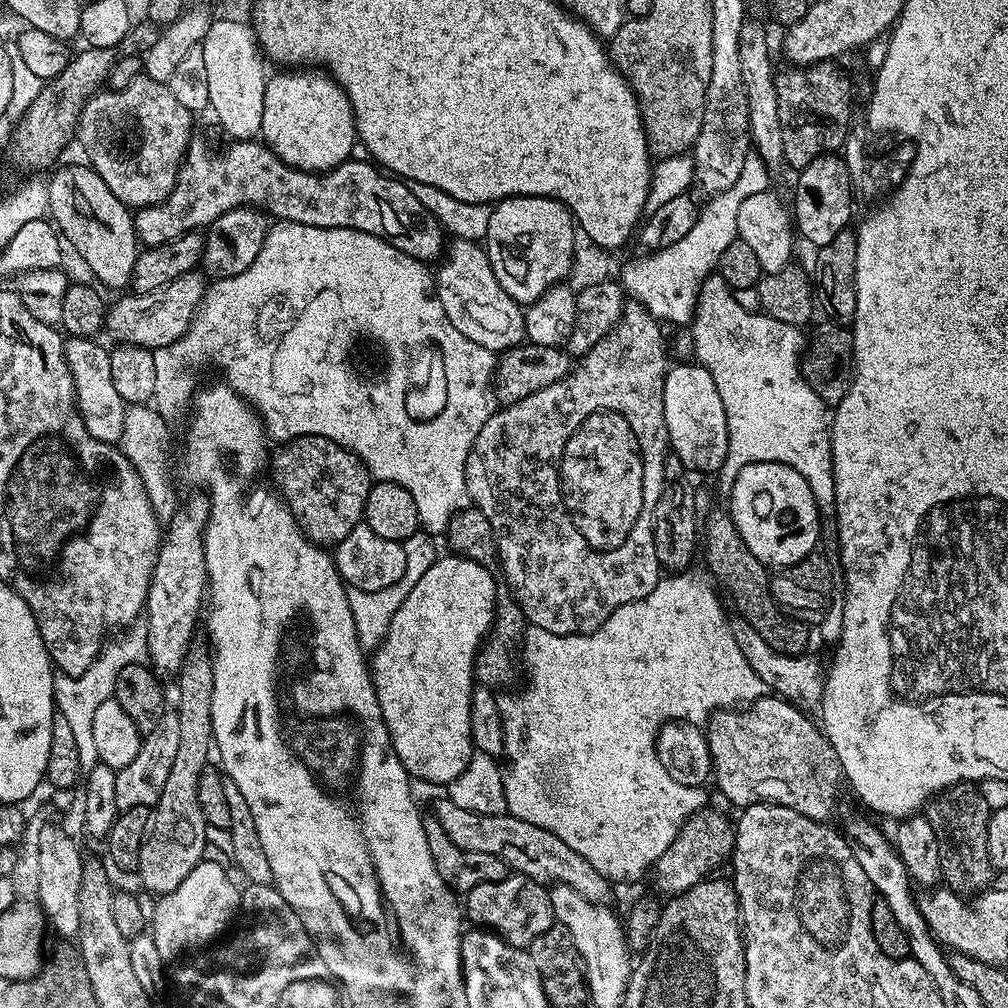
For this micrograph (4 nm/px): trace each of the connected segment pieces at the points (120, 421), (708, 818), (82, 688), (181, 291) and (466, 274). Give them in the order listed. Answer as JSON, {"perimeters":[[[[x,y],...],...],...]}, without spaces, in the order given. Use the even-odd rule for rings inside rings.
{"perimeters":[[[[68,336],[64,341],[64,353],[76,387],[76,411],[83,418],[86,430],[104,444],[115,445],[124,429],[126,405],[110,375],[109,349],[96,342],[86,336]]],[[[701,810],[696,812],[678,830],[678,838],[666,846],[662,858],[654,865],[656,872],[656,888],[664,898],[681,896],[688,892],[697,882],[705,879],[720,863],[727,861],[732,854],[732,847],[736,841],[736,830],[733,821],[723,811]]],[[[105,647],[97,656],[96,661],[80,676],[60,678],[56,682],[56,710],[59,715],[70,722],[72,733],[78,742],[81,769],[93,768],[98,763],[94,750],[94,710],[102,706],[102,702],[113,699],[116,690],[116,679],[127,664],[137,659],[132,648]]],[[[193,270],[182,274],[182,278],[174,278],[166,286],[162,286],[153,292],[142,292],[139,294],[124,294],[121,300],[111,301],[106,312],[106,328],[112,331],[113,341],[121,344],[141,344],[143,348],[158,349],[173,344],[190,326],[190,322],[196,317],[196,311],[200,309],[200,303],[206,291],[205,273],[200,270]]],[[[453,239],[438,267],[440,273],[437,271],[434,276],[435,297],[458,334],[466,334],[470,342],[478,342],[478,346],[497,354],[515,348],[525,339],[524,308],[502,290],[494,270],[488,265],[487,251],[479,243]]]]}

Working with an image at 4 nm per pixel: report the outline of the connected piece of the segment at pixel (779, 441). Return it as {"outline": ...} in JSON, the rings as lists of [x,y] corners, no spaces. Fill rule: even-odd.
{"outline":[[[711,274],[702,282],[701,292],[698,294],[696,311],[690,323],[692,329],[692,348],[696,351],[694,356],[695,363],[704,367],[710,372],[716,387],[718,395],[722,398],[722,404],[725,407],[726,422],[729,428],[729,452],[725,458],[724,464],[718,471],[718,478],[724,490],[731,489],[732,484],[738,478],[738,474],[746,466],[757,464],[758,462],[774,462],[775,464],[785,464],[794,470],[798,470],[798,474],[802,474],[802,478],[808,480],[810,490],[814,494],[816,504],[820,507],[821,517],[832,518],[836,514],[836,491],[834,490],[834,470],[832,469],[832,433],[830,431],[830,416],[826,411],[826,405],[822,398],[818,398],[818,394],[814,394],[814,390],[805,382],[804,376],[800,372],[800,362],[802,353],[806,348],[806,336],[803,336],[801,329],[795,324],[787,324],[786,322],[778,322],[778,318],[767,316],[762,310],[751,312],[744,304],[739,304],[735,300],[736,297],[727,282],[719,274]]]}

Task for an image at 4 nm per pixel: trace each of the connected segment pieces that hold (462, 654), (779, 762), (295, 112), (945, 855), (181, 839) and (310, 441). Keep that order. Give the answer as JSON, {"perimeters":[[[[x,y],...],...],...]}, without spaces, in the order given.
{"perimeters":[[[[441,555],[434,562],[434,566],[430,566],[430,570],[426,570],[426,574],[422,574],[422,578],[418,578],[418,582],[410,590],[410,594],[406,594],[402,606],[398,606],[398,610],[390,622],[390,630],[386,634],[386,638],[381,640],[380,647],[375,649],[370,656],[372,685],[378,694],[378,706],[382,710],[382,718],[386,722],[388,732],[392,735],[392,745],[402,762],[402,766],[408,771],[409,777],[416,779],[417,776],[420,780],[429,780],[430,783],[440,784],[440,786],[446,786],[450,782],[454,782],[454,778],[458,774],[462,774],[462,770],[466,770],[474,751],[472,731],[470,730],[470,698],[474,687],[474,665],[478,659],[484,637],[494,628],[496,593],[498,591],[496,580],[492,577],[491,571],[493,569],[489,565],[479,564],[465,556],[447,555]]],[[[765,694],[752,701],[750,706],[739,710],[717,710],[708,717],[706,735],[712,754],[715,787],[732,806],[743,810],[752,804],[781,804],[798,810],[798,814],[806,814],[808,818],[829,819],[828,815],[836,808],[836,795],[842,785],[840,760],[817,721],[808,716],[811,715],[805,714],[795,704],[789,704],[775,694]]],[[[284,70],[281,76],[267,77],[265,86],[265,106],[262,109],[262,124],[259,135],[263,143],[272,149],[284,164],[301,168],[307,172],[325,172],[334,166],[343,164],[353,155],[352,147],[357,147],[356,119],[350,98],[344,93],[344,87],[336,83],[331,75],[320,70],[300,70],[297,76]]],[[[961,782],[953,788],[936,793],[926,805],[926,815],[934,834],[938,834],[940,875],[947,887],[961,893],[979,894],[994,880],[994,869],[988,849],[988,823],[993,809],[982,798],[979,787],[972,782]]],[[[193,646],[178,673],[180,679],[180,701],[174,705],[178,718],[178,754],[170,766],[166,786],[158,794],[158,802],[153,804],[142,834],[142,846],[138,850],[138,862],[134,869],[140,875],[144,888],[156,892],[157,897],[165,896],[170,890],[182,886],[186,874],[194,870],[205,859],[209,847],[206,838],[208,819],[202,814],[202,802],[198,802],[198,778],[209,767],[208,751],[214,748],[212,738],[212,695],[214,694],[214,674],[212,656],[207,647]]],[[[299,436],[281,448],[270,460],[279,495],[308,539],[321,546],[340,544],[363,521],[370,487],[368,469],[353,452],[321,436]]]]}

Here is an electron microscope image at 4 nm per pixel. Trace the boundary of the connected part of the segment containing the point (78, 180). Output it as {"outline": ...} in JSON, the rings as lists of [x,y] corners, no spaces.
{"outline":[[[87,163],[57,167],[48,185],[50,220],[58,229],[67,247],[84,259],[84,264],[108,288],[127,289],[138,255],[138,237],[133,213],[102,182],[102,178]]]}

